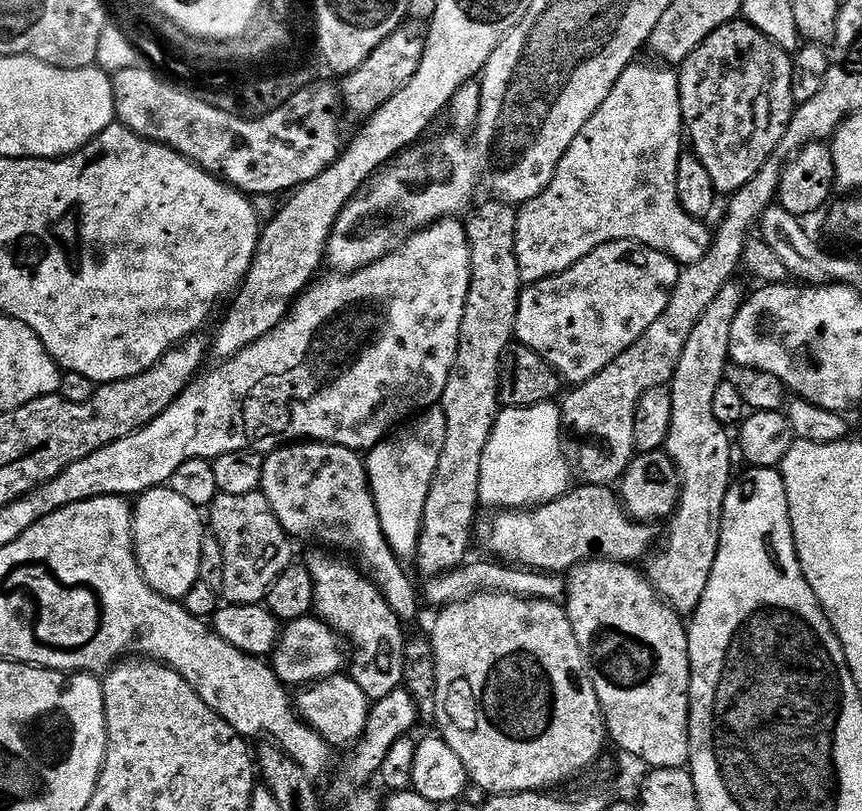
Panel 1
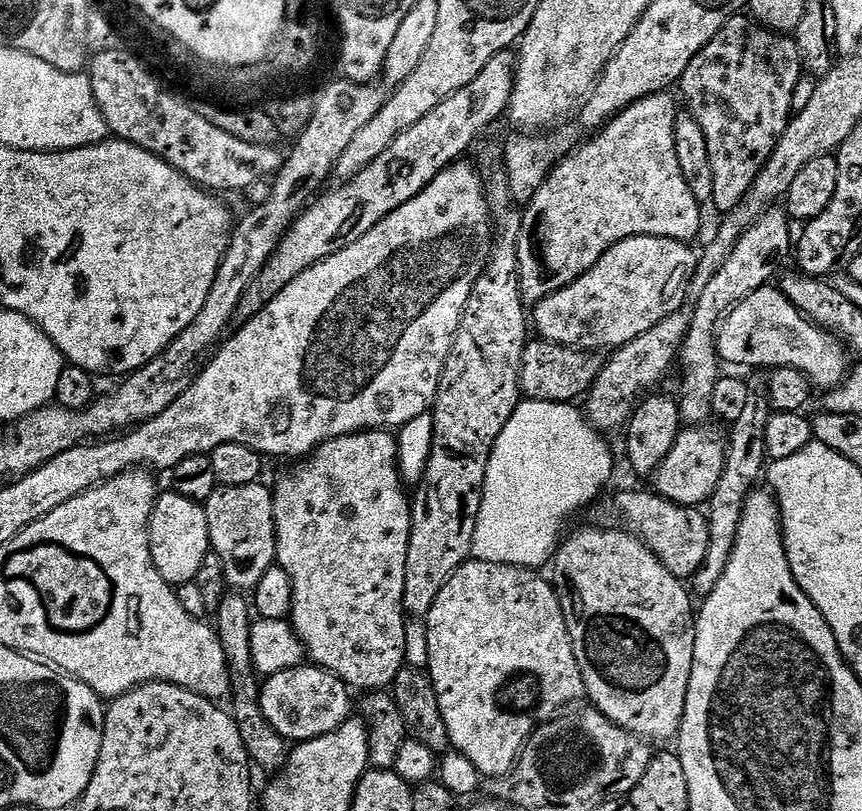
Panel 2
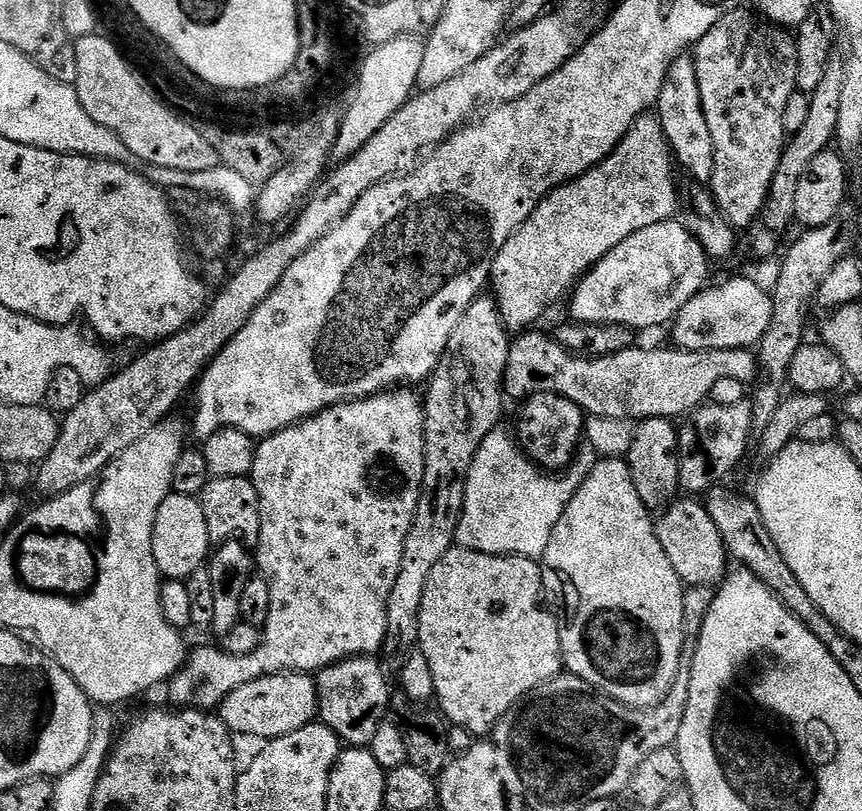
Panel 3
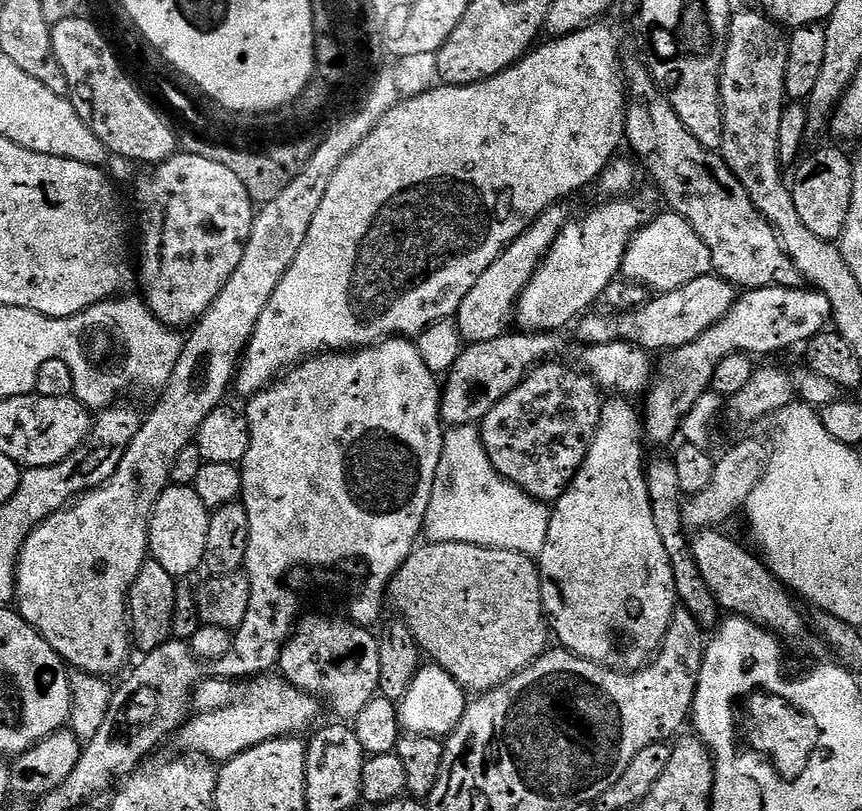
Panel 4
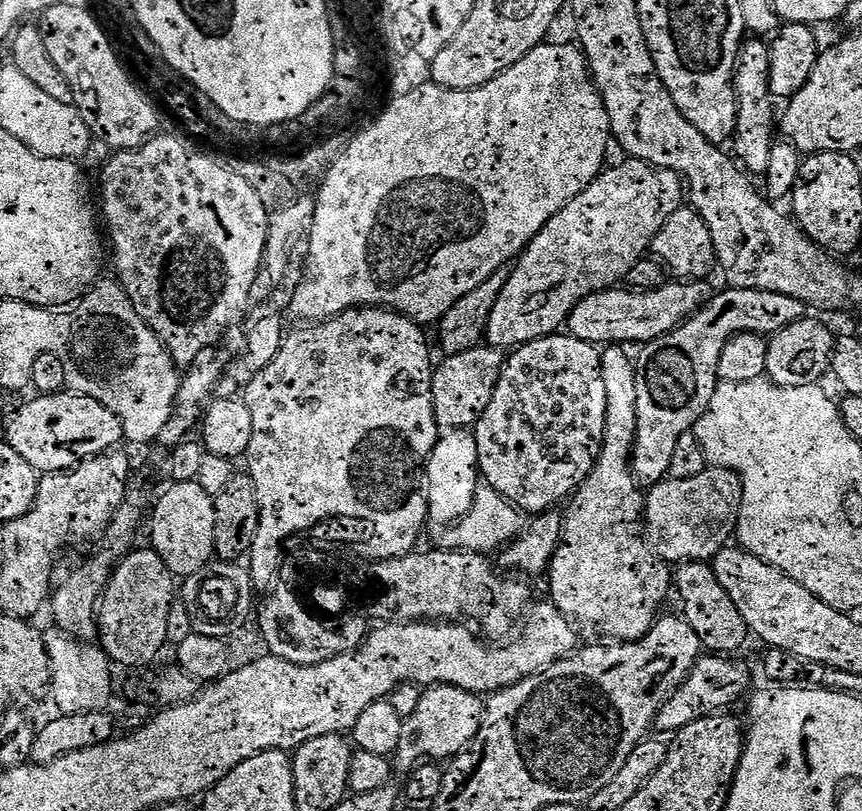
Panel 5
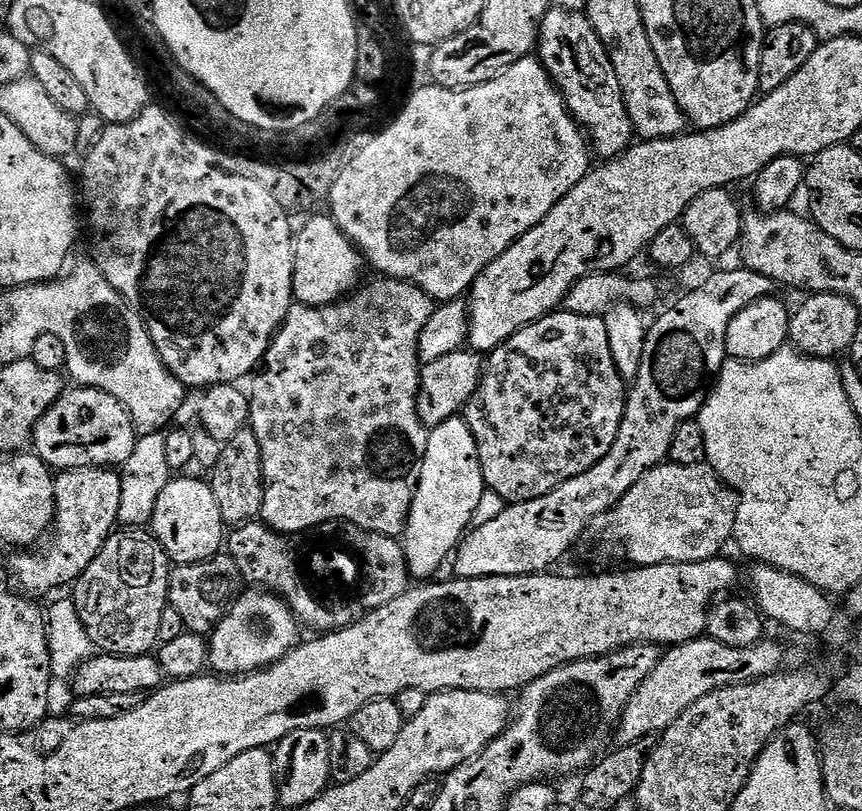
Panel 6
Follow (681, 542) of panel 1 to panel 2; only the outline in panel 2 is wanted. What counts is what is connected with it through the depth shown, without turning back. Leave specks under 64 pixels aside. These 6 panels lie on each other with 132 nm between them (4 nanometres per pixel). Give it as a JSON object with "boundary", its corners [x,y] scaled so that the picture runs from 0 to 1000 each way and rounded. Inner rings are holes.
{"boundary":[[[897,254],[884,263],[869,281],[856,293],[849,305],[849,312],[842,318],[838,333],[824,343],[819,358],[806,366],[807,380],[802,381],[803,396],[789,428],[787,440],[788,453],[794,453],[794,465],[789,469],[789,517],[798,525],[817,525],[826,513],[826,497],[828,497],[828,476],[838,462],[838,445],[835,433],[831,430],[833,406],[841,390],[860,375],[865,366],[875,363],[879,356],[894,351],[901,344],[905,324],[915,319],[921,306],[921,286],[916,268],[908,255]]]}

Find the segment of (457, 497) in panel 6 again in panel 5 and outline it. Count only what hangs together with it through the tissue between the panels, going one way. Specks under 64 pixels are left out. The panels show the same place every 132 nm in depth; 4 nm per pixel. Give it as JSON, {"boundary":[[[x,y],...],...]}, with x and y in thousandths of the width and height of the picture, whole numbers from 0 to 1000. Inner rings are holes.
{"boundary":[[[543,530],[516,531],[507,543],[494,578],[498,637],[510,649],[528,646],[545,629],[558,592],[551,536]]]}

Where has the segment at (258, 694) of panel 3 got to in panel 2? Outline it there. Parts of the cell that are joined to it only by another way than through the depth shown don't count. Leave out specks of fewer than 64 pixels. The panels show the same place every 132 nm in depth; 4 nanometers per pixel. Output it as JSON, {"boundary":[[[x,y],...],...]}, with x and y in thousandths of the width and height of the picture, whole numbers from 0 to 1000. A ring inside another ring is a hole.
{"boundary":[[[349,819],[312,835],[303,845],[302,869],[310,889],[331,912],[340,916],[385,904],[407,887],[407,850],[398,838],[370,820]]]}

